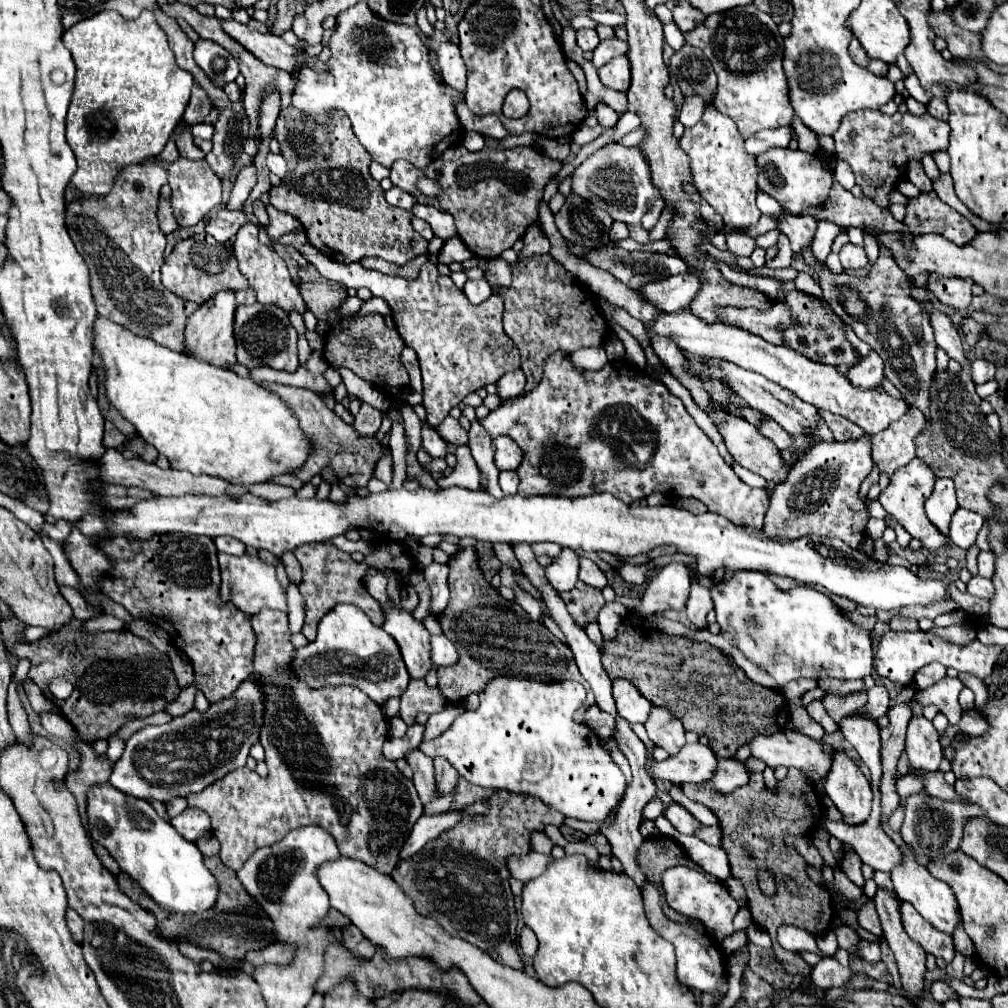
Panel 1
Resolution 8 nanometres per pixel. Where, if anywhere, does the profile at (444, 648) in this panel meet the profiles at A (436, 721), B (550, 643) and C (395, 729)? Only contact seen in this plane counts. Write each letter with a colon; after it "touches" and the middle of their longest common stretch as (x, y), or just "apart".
A: apart
B: touches (457, 651)
C: apart

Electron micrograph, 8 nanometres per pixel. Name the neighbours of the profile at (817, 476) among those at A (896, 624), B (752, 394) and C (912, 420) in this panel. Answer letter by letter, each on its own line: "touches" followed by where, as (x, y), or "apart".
A: apart
B: touches (824, 441)
C: touches (871, 449)

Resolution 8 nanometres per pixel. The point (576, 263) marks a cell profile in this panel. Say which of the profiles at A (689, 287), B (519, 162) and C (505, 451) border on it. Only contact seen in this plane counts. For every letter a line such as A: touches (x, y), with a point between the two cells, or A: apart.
A: touches (648, 301)
B: touches (538, 210)
C: apart

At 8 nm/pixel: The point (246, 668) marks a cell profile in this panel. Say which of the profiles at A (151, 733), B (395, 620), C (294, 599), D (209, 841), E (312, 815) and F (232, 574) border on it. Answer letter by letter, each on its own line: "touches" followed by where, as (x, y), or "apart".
A: touches (234, 691)
B: apart
C: apart
D: apart
E: touches (255, 643)
F: touches (220, 590)

